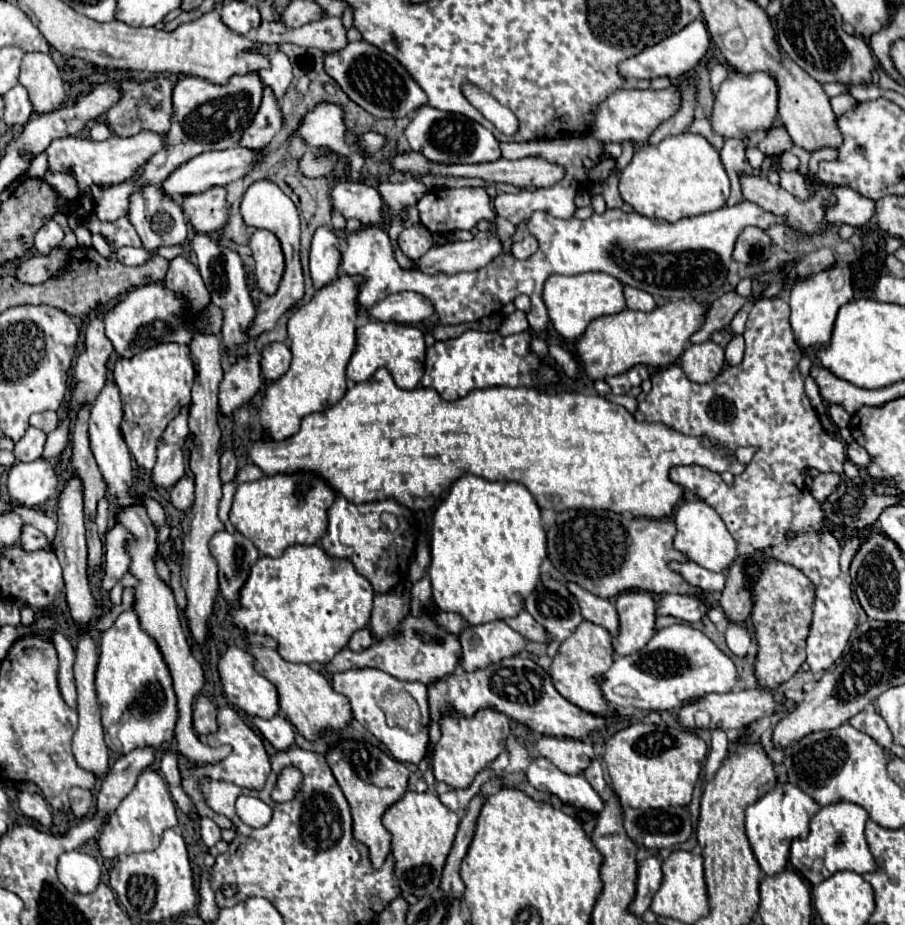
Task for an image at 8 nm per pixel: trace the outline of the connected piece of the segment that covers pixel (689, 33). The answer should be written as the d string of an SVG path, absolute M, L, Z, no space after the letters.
M695 19L695 21L691 21L691 25L683 27L679 33L663 39L659 45L647 47L647 49L643 49L643 53L623 61L619 65L619 71L625 79L653 79L653 77L661 77L661 75L669 77L669 79L679 79L701 61L701 57L707 53L707 49L709 49L707 27L701 19Z

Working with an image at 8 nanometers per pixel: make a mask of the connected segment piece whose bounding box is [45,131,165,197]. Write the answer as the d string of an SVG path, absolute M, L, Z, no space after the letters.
M141 131L133 137L109 137L105 141L93 141L93 139L81 139L81 137L63 137L51 141L47 147L49 157L49 171L51 173L69 173L75 177L79 185L79 195L91 197L91 187L105 187L105 185L117 185L133 177L133 173L145 165L153 153L163 149L165 139L153 131Z

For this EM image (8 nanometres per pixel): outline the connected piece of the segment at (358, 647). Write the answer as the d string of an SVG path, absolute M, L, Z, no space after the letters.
M365 627L365 629L359 629L353 633L353 637L349 639L347 643L347 649L355 651L355 653L361 653L363 649L367 649L369 645L373 643L373 637L371 637L371 631Z

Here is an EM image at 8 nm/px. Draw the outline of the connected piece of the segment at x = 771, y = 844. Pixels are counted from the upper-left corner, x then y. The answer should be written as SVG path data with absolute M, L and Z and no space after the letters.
M791 783L777 785L745 811L745 831L753 855L765 875L781 873L789 861L789 847L793 839L803 839L809 833L809 821L821 807L799 787Z

